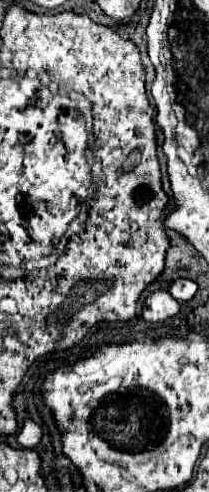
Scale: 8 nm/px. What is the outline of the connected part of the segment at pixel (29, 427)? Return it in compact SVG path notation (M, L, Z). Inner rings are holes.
M25 419L25 423L23 423L23 427L21 427L21 431L17 433L17 443L21 445L21 447L35 447L39 441L41 441L41 427L35 423L35 421L31 421L31 419Z

